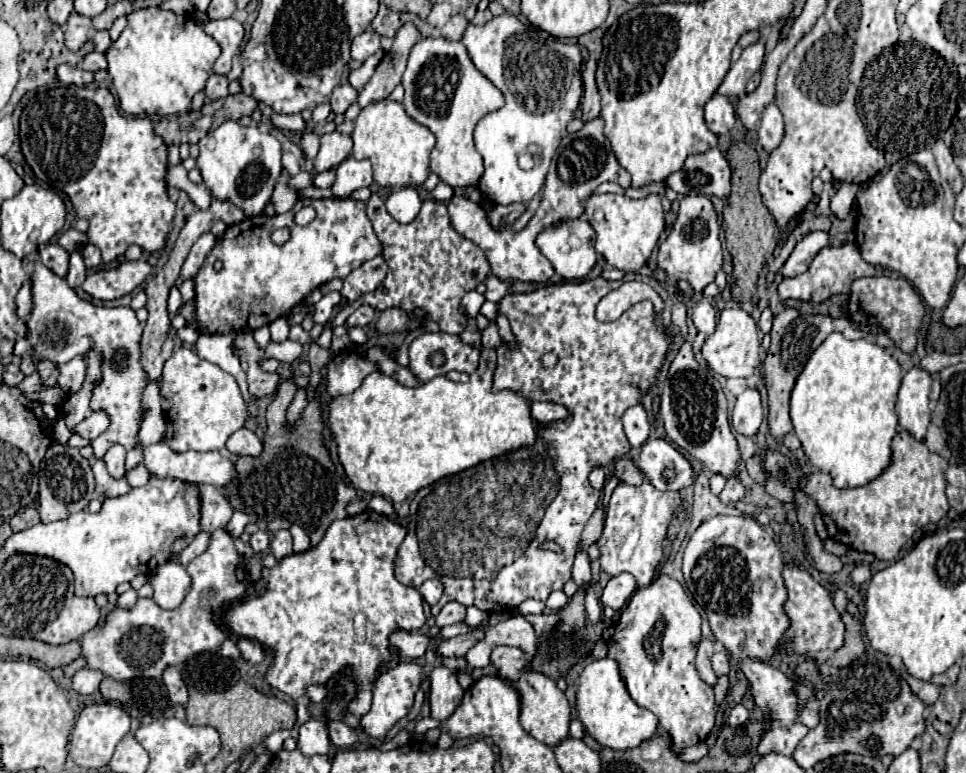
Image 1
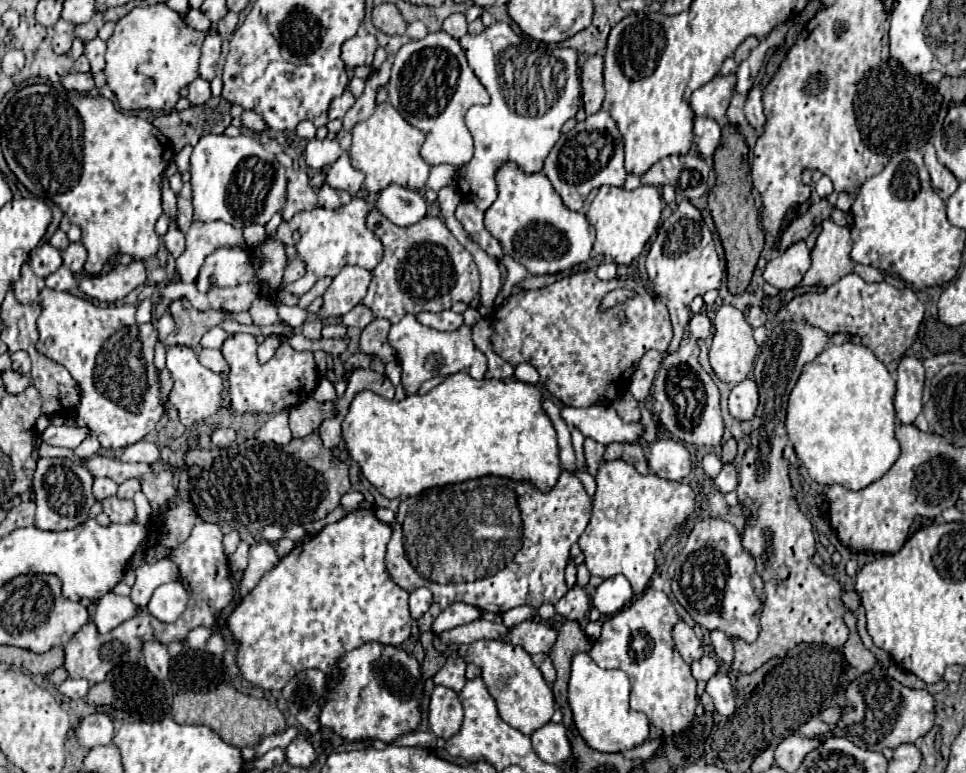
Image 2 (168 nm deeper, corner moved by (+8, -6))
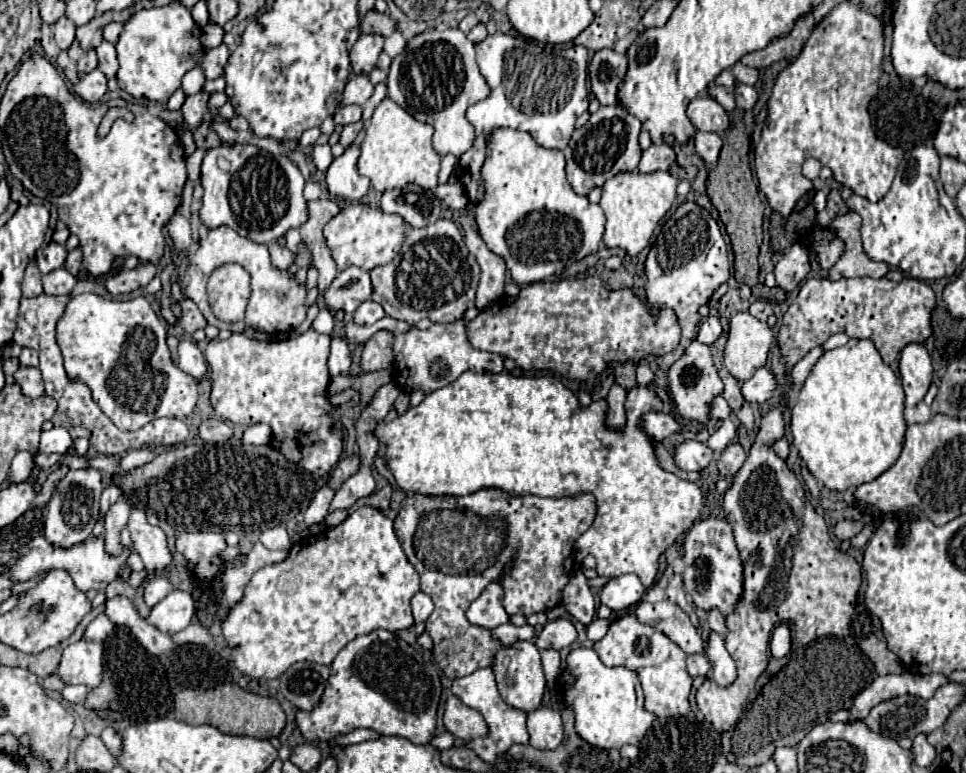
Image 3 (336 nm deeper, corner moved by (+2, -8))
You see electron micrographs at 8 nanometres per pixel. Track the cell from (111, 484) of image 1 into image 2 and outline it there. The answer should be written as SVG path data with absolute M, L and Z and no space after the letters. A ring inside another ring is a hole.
M112 495L112 497L108 497L108 499L102 501L102 511L114 523L128 523L128 521L132 521L136 517L132 499L120 499L116 495Z

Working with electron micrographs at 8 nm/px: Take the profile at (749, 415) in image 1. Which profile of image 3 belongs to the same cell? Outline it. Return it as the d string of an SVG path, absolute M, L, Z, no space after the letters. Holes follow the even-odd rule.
M760 367L752 379L748 379L742 385L742 395L750 403L764 403L774 395L774 389L778 387L778 381L774 373L768 367Z

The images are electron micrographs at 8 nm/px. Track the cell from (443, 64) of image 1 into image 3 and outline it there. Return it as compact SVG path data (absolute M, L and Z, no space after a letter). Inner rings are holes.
M436 27L436 29L428 29L416 35L412 41L408 41L406 49L392 59L386 85L388 85L388 97L392 101L396 101L402 109L406 109L418 121L430 123L434 127L432 145L440 155L454 153L456 157L460 157L466 149L470 149L470 145L474 143L474 127L470 125L470 121L466 121L464 113L470 105L482 101L490 93L490 87L486 85L484 77L478 71L474 43L466 37L466 33L462 33L460 29L450 29L450 27L440 27L440 29Z

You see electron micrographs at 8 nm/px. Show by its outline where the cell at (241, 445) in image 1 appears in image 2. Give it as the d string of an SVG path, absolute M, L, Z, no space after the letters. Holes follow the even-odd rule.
M216 429L212 433L212 443L220 449L230 447L234 441L236 441L236 431L234 429Z

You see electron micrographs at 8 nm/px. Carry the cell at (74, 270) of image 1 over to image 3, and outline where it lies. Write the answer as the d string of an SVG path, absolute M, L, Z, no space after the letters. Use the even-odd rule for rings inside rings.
M54 269L42 277L46 295L68 295L76 285L76 277L66 269Z

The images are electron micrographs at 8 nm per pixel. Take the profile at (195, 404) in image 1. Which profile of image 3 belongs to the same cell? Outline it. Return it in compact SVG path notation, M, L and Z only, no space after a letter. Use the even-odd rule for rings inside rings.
M182 339L178 345L178 365L182 371L192 375L194 379L202 379L208 369L208 363L206 363L202 351L190 339Z

